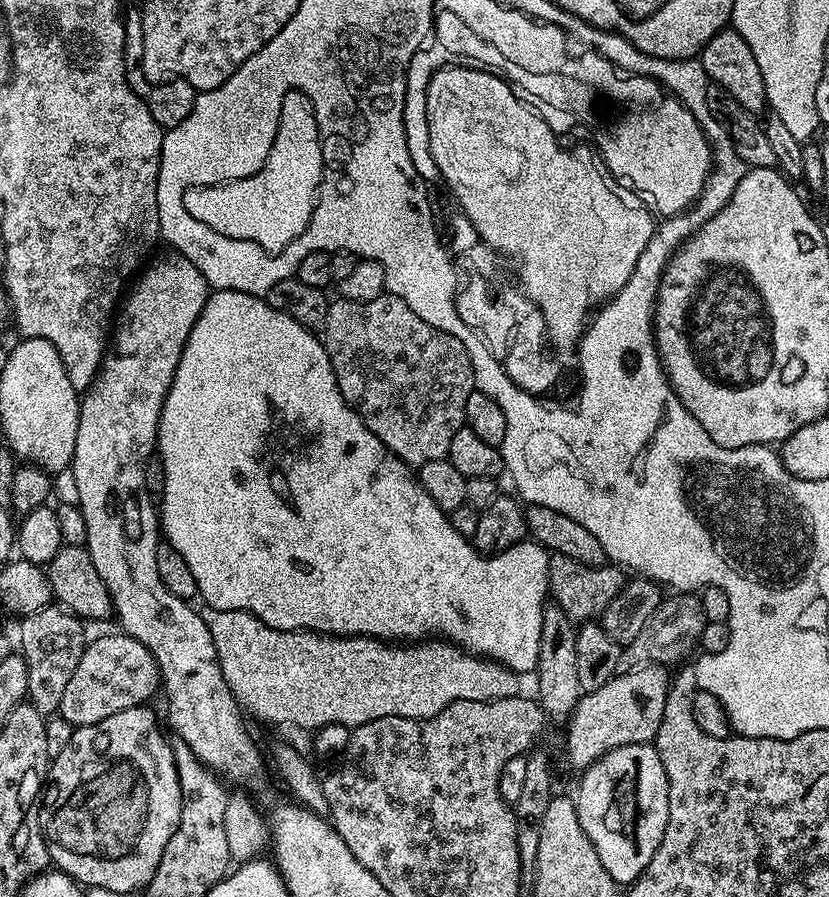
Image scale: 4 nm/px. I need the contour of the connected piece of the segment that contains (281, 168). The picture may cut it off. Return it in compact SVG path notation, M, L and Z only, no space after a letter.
M287 92L282 98L280 117L275 120L276 133L272 136L272 145L264 156L264 165L241 180L229 180L226 184L195 184L184 192L186 214L218 234L226 234L231 240L258 242L267 252L284 252L302 230L308 228L312 209L316 203L316 194L320 191L320 178L324 175L324 159L320 145L320 131L314 114L314 106L304 92Z

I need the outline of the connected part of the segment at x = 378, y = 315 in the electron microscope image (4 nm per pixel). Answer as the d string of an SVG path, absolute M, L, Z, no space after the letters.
M385 294L374 298L370 302L354 302L343 298L333 299L329 303L326 322L322 329L322 343L326 354L330 358L330 366L334 370L334 378L338 382L338 390L342 394L342 398L363 418L367 428L399 460L404 461L409 466L419 466L426 462L434 462L447 457L454 434L458 434L458 430L465 427L466 400L474 391L474 374L472 373L470 354L466 354L466 346L462 346L462 342L458 342L458 338L454 338L454 334L446 334L442 330L430 326L430 322L422 322L422 318L418 318L418 314L414 314L414 310L410 310L410 306L406 306L406 302L402 302L402 298Z

